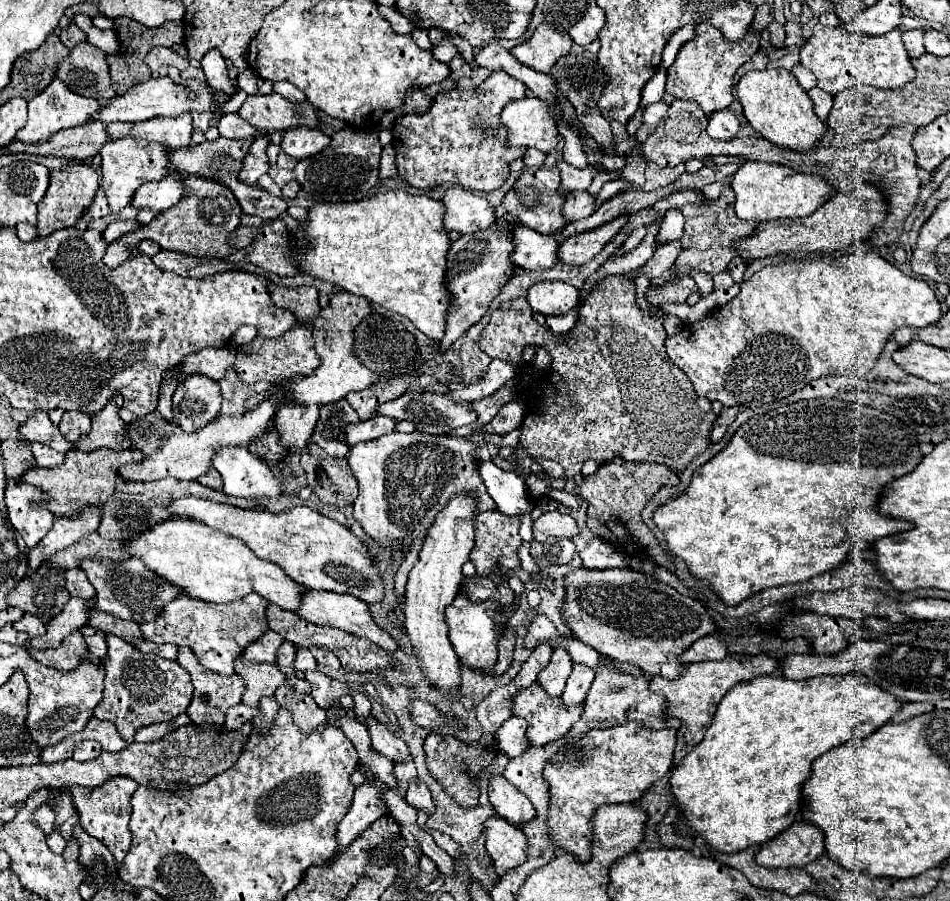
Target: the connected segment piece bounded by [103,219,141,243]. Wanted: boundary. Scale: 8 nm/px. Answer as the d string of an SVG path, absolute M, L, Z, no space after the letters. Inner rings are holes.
M117 221L117 223L109 223L107 225L107 229L105 229L105 233L103 233L103 239L105 239L105 243L111 243L111 241L115 241L117 237L121 237L123 233L129 233L129 231L135 231L135 229L139 229L141 225L137 223L137 221Z

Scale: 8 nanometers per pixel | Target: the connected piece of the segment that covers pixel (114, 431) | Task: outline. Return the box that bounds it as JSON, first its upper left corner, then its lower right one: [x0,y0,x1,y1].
[77,395,131,451]

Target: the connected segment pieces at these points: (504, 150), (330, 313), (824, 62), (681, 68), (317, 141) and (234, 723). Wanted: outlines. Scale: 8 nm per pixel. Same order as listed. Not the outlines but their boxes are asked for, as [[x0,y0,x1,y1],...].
[[393,71,527,193],[277,293,379,405],[801,25,915,95],[665,23,759,115],[281,127,331,159],[225,705,257,729]]

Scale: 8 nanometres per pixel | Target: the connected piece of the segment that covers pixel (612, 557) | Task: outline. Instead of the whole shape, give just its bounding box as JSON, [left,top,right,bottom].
[579,537,629,569]

